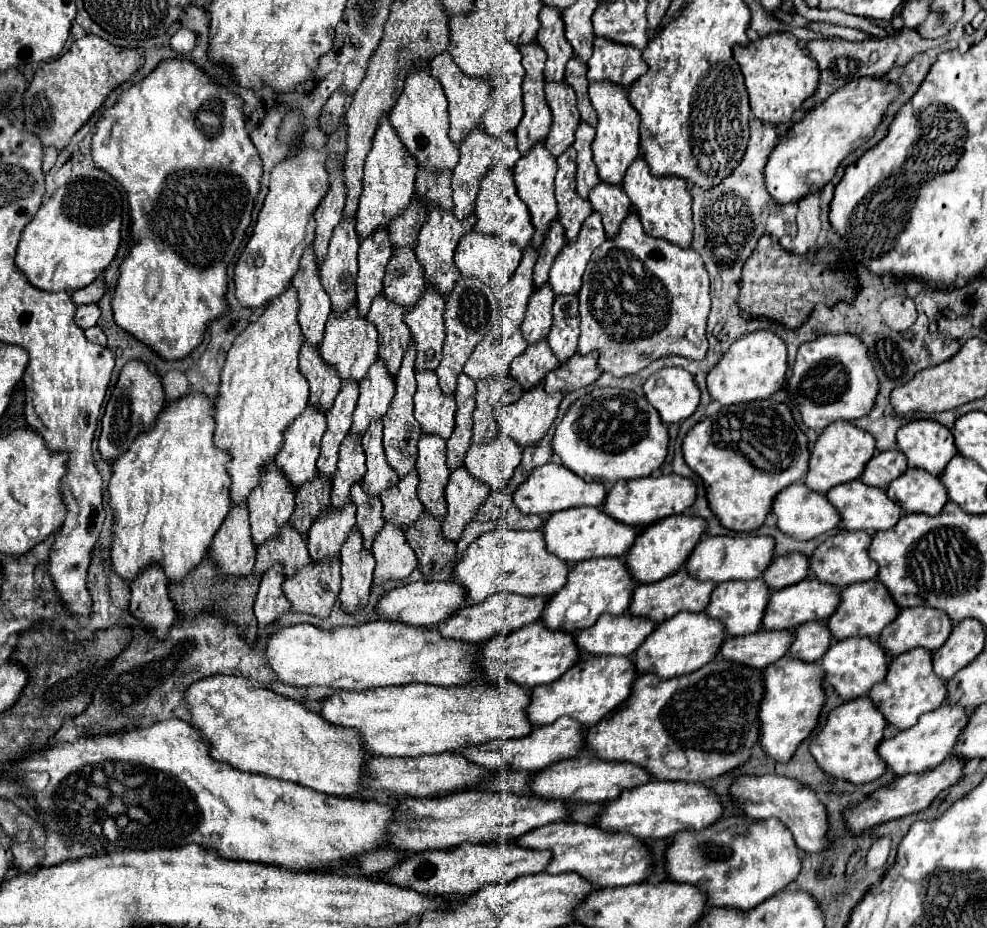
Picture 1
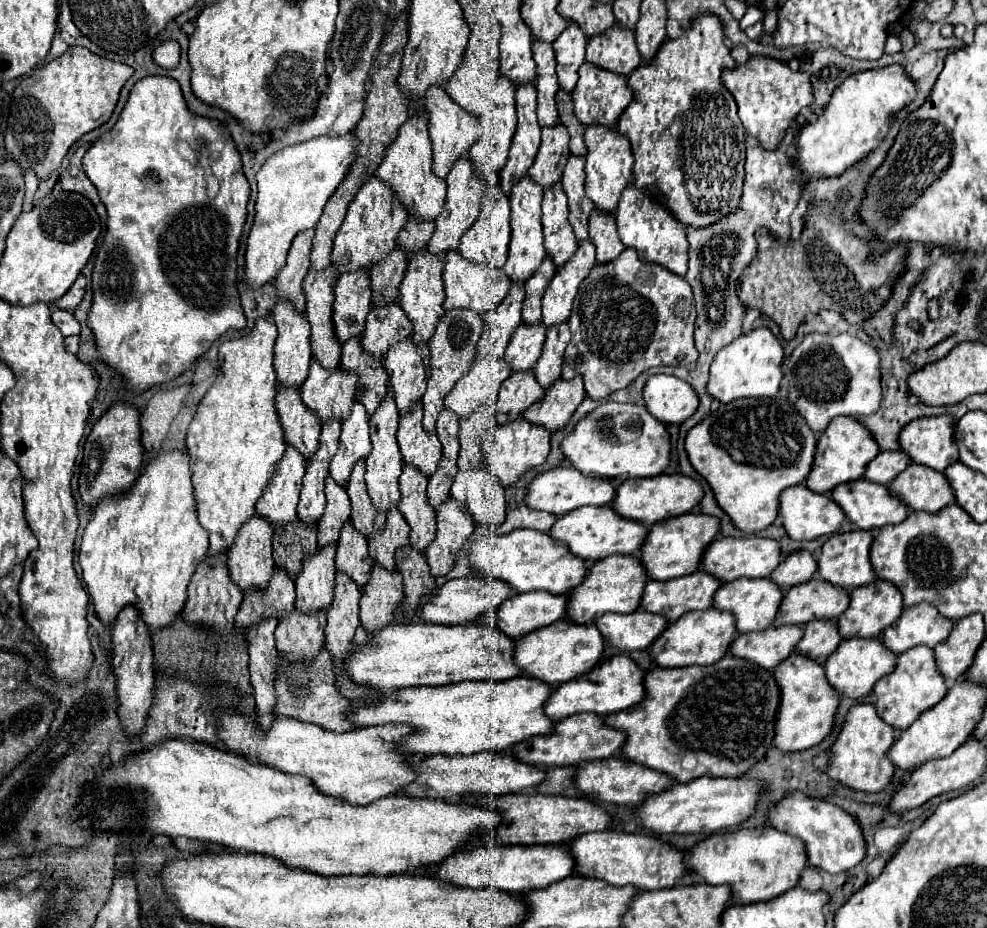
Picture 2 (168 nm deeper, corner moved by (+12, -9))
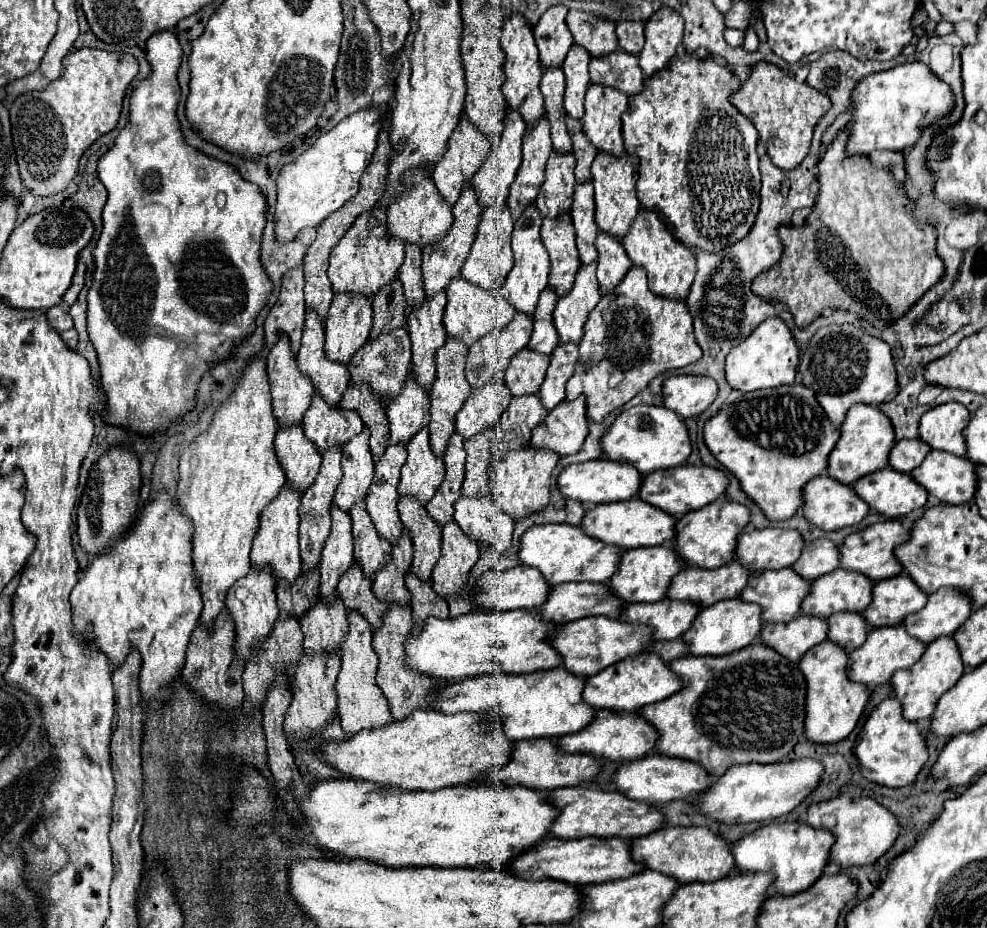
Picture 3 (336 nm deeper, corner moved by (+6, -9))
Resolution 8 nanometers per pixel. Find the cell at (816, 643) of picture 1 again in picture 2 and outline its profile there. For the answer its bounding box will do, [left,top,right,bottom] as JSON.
[798,620,842,660]

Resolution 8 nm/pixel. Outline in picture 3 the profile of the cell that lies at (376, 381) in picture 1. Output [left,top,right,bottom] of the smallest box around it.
[334,428,374,512]

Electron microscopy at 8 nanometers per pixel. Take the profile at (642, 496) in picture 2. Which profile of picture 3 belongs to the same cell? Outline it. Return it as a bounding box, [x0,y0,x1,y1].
[638,464,728,518]

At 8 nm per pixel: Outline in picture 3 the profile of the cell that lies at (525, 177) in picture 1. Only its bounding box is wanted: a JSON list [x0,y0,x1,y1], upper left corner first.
[502,204,550,314]

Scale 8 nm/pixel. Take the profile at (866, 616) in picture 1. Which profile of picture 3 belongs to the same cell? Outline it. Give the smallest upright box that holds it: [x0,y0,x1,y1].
[862,574,926,628]

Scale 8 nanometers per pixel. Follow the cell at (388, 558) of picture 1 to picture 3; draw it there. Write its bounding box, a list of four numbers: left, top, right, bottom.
[374,604,438,720]

